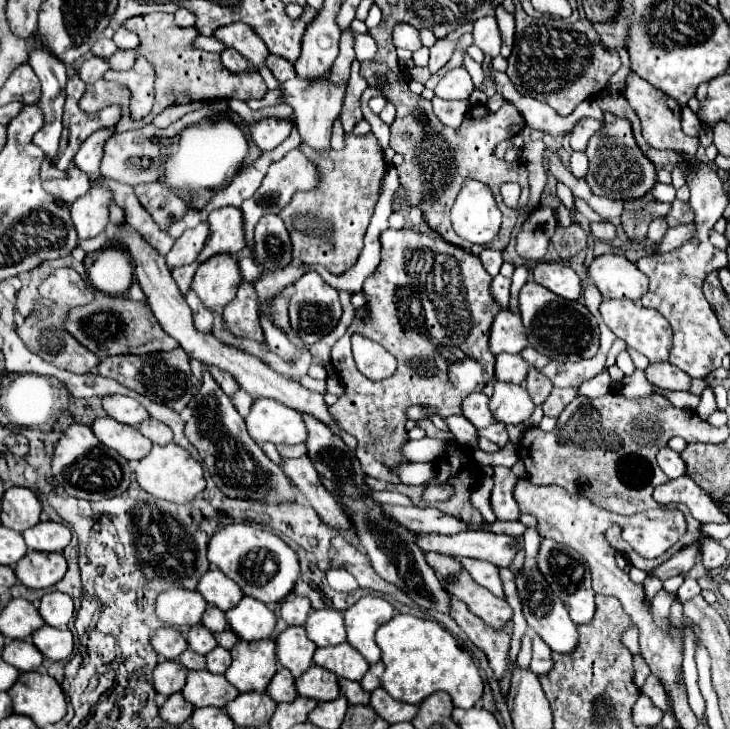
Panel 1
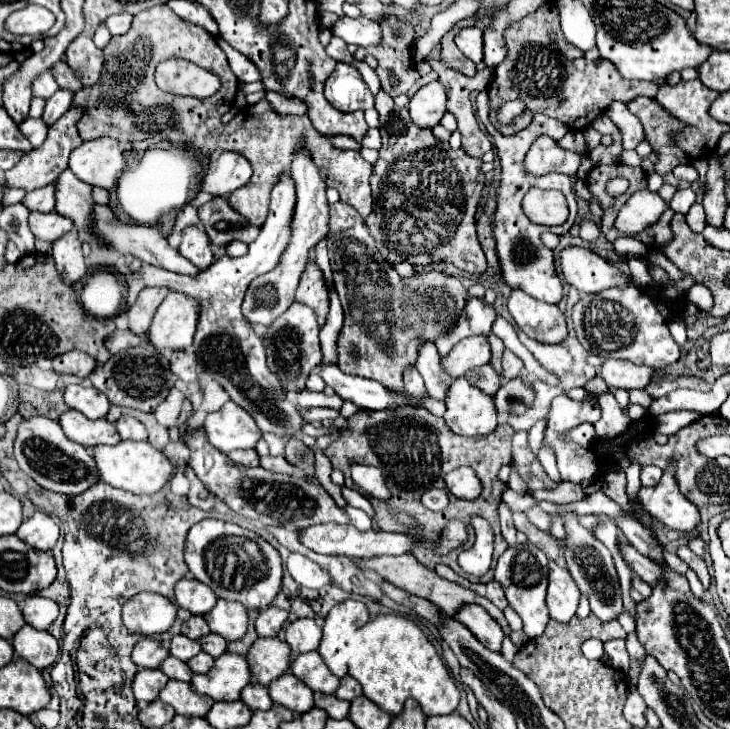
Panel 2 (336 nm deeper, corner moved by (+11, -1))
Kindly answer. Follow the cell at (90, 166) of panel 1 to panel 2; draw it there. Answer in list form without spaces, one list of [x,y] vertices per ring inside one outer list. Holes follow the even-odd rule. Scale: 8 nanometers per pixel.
[[[54,184],[28,192],[22,204],[32,212],[52,212],[54,210]]]

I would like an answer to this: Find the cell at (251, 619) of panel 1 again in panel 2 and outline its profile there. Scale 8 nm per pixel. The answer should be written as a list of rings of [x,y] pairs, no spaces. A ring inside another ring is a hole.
[[[218,600],[216,606],[208,614],[204,614],[204,618],[210,630],[224,636],[228,642],[240,640],[248,628],[248,614],[246,608],[240,606],[240,602]]]

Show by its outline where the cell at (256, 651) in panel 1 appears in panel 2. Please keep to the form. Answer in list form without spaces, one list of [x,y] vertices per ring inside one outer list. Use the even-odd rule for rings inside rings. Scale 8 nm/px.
[[[226,652],[216,658],[216,664],[208,674],[194,674],[190,684],[194,692],[210,696],[212,700],[240,700],[240,692],[250,678],[246,658]]]

